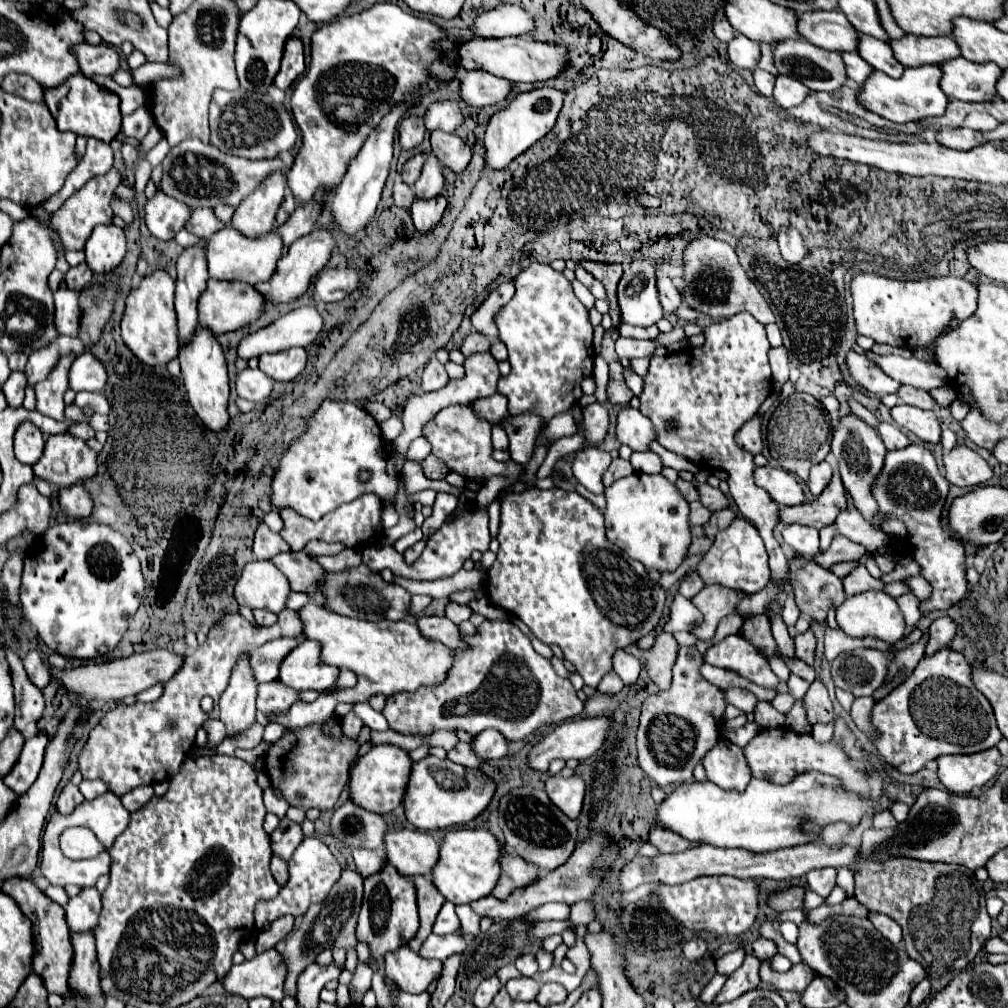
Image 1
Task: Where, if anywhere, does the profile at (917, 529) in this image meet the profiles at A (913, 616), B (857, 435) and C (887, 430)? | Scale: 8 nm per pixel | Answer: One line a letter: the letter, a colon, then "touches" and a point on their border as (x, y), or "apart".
A: touches (919, 609)
B: touches (876, 501)
C: touches (899, 448)

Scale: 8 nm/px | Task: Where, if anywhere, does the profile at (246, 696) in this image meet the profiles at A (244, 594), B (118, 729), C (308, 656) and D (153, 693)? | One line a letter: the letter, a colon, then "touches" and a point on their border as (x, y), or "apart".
A: apart
B: touches (231, 676)
C: apart
D: apart

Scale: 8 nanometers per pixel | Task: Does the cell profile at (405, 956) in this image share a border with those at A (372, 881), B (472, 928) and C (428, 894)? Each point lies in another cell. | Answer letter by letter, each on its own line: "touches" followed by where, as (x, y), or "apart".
A: touches (394, 949)
B: apart
C: touches (410, 948)

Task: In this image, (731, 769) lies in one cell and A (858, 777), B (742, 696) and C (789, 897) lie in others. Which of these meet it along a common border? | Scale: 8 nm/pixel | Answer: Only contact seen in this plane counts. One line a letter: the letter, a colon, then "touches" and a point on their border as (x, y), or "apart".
A: touches (746, 763)
B: apart
C: apart

